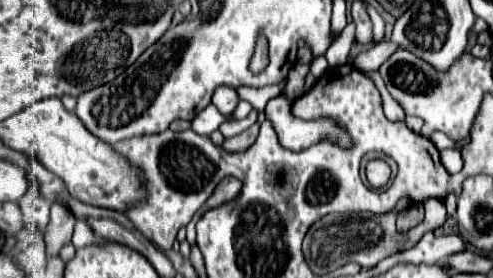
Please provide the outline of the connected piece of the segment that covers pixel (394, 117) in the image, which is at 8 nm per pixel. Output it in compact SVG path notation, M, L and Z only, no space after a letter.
M389 94L383 96L383 106L385 106L385 116L387 116L391 122L405 120L405 112L403 112L403 108L401 108L399 102L393 100Z

